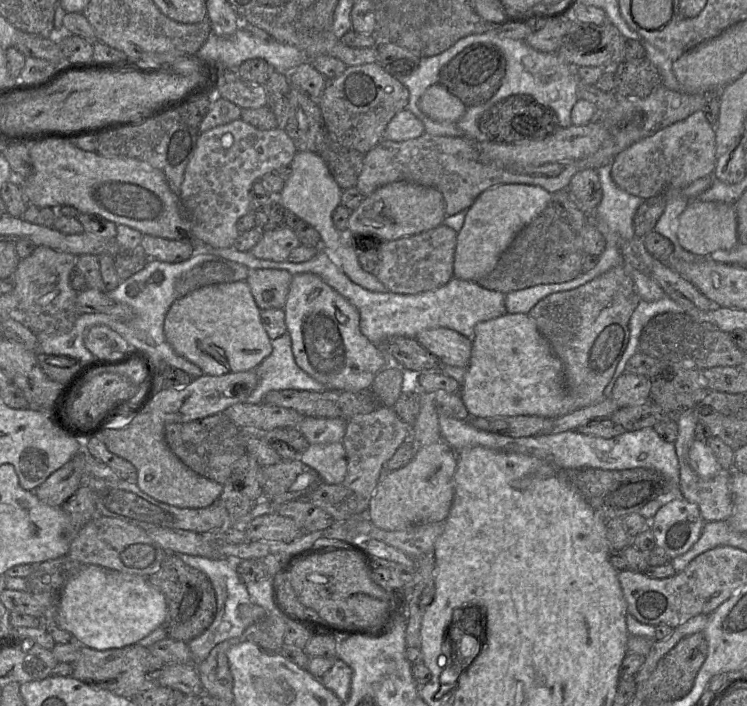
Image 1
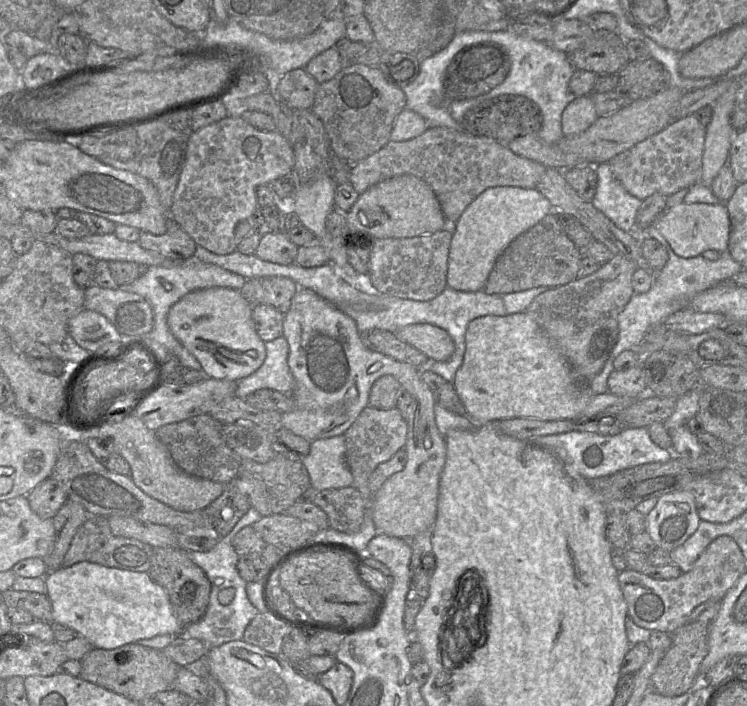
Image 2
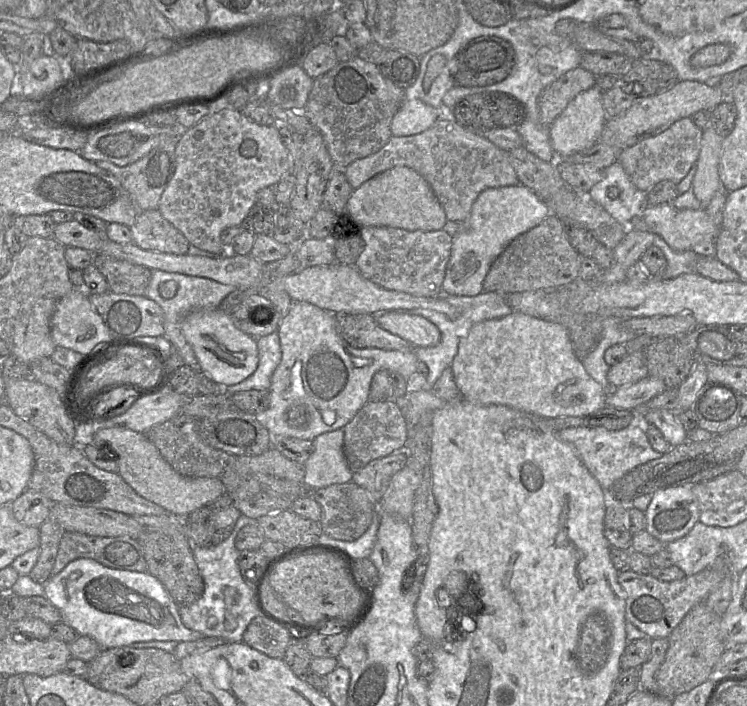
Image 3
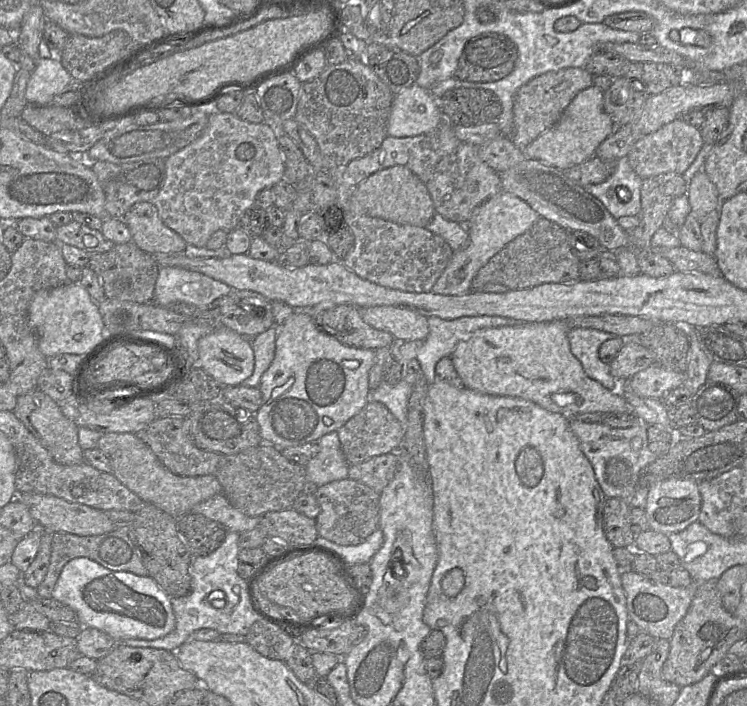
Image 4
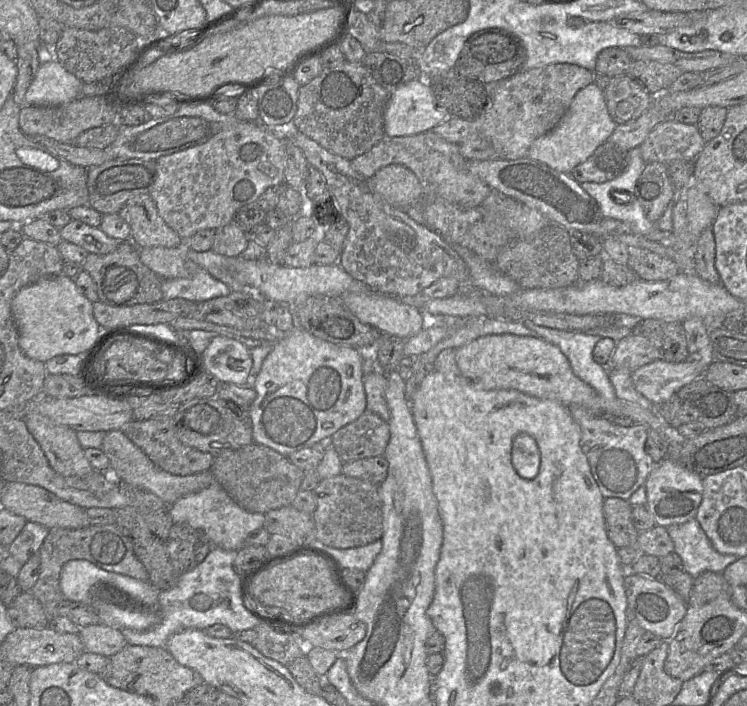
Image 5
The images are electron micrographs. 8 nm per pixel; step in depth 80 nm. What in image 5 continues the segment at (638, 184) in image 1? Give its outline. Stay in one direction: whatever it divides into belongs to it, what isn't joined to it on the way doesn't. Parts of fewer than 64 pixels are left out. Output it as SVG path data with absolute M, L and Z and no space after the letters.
M672 118L656 126L639 145L642 159L647 163L695 161L706 142L697 125L684 124Z

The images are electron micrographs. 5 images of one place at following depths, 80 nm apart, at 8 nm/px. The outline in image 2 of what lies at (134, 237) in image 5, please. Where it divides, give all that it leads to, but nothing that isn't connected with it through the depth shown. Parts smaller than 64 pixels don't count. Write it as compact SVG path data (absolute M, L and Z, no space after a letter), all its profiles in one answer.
M171 218L164 234L141 232L138 243L144 249L158 252L172 261L185 261L196 251L194 240Z

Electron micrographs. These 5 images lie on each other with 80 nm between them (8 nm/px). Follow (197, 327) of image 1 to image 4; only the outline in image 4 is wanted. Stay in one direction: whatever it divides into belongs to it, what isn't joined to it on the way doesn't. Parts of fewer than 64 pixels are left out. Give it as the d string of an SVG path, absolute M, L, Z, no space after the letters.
M226 327L202 337L198 353L198 366L222 386L240 386L253 374L251 340Z

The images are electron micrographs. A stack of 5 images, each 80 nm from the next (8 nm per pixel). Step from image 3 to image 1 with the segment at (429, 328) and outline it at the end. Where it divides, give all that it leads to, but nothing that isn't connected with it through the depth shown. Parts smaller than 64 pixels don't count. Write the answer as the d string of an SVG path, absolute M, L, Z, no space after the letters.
M448 328L425 329L415 339L440 361L441 365L466 367L469 364L472 340Z

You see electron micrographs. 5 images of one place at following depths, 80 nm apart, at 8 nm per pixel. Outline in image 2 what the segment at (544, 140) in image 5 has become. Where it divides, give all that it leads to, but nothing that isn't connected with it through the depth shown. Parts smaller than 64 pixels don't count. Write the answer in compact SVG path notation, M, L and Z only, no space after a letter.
M590 95L572 98L562 113L561 126L564 136L571 136L589 128L598 118Z

